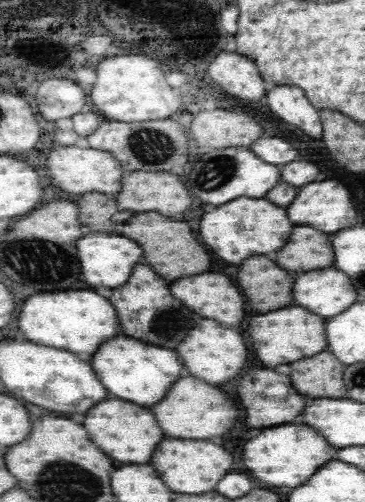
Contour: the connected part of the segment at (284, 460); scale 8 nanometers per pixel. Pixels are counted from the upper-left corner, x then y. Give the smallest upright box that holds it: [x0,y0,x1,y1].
[243,424,333,486]

